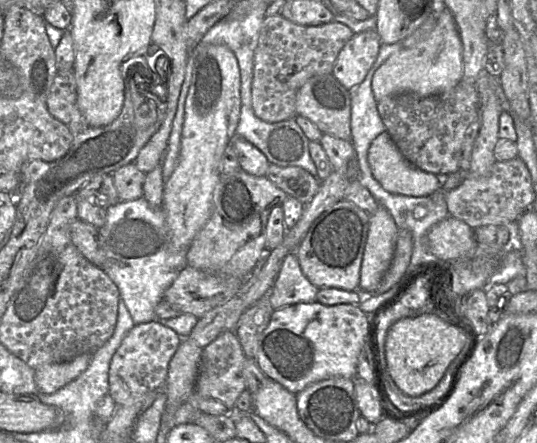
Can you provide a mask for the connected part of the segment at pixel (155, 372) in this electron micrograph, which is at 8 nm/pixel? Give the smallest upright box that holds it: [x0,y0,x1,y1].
[108,321,182,407]

